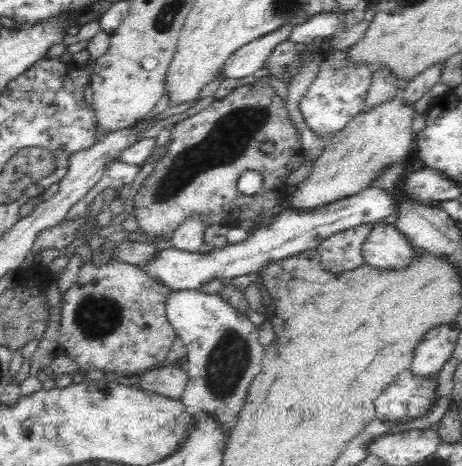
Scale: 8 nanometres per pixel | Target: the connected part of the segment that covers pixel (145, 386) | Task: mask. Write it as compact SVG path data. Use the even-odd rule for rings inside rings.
M162 367L152 369L147 373L138 375L138 381L134 386L141 392L160 394L166 398L181 399L185 390L188 373L178 367Z

